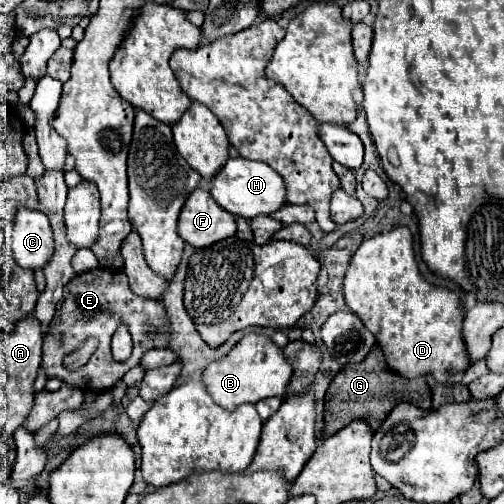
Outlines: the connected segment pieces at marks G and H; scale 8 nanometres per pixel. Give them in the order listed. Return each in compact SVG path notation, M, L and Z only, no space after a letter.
M367 357L363 363L347 365L335 375L325 395L325 425L323 425L325 435L337 433L353 419L363 419L371 427L371 431L377 431L379 425L385 421L385 417L391 413L391 409L401 401L413 403L425 411L431 409L431 391L427 387L425 377L405 379L391 373L383 363L375 365L375 361L377 359Z
M243 157L229 159L225 167L219 171L219 175L211 179L211 189L209 189L213 199L225 211L229 211L235 217L245 217L245 219L253 219L257 215L271 215L277 209L281 209L287 203L285 191L287 191L285 181L275 169L271 169L269 165L261 161L249 161Z

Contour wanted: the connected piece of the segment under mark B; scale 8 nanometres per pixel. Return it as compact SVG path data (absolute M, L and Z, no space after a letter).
M249 333L225 355L225 359L213 361L209 367L205 367L201 381L217 405L227 411L235 411L243 403L257 403L265 397L281 397L291 375L293 369L281 355L281 349L269 337Z

